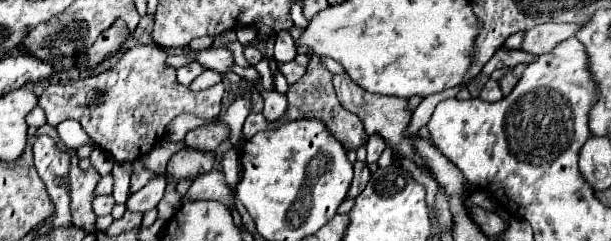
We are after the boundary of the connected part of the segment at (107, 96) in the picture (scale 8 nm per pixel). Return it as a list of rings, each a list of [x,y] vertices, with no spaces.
[[[137,44],[121,54],[119,62],[97,76],[81,78],[73,84],[47,86],[39,96],[39,106],[45,110],[49,126],[57,126],[67,118],[81,124],[85,134],[113,156],[117,162],[133,162],[143,158],[153,146],[163,140],[167,124],[187,112],[199,118],[215,118],[221,114],[223,84],[215,84],[205,92],[189,92],[177,82],[175,68],[165,66],[167,54],[157,44]]]

